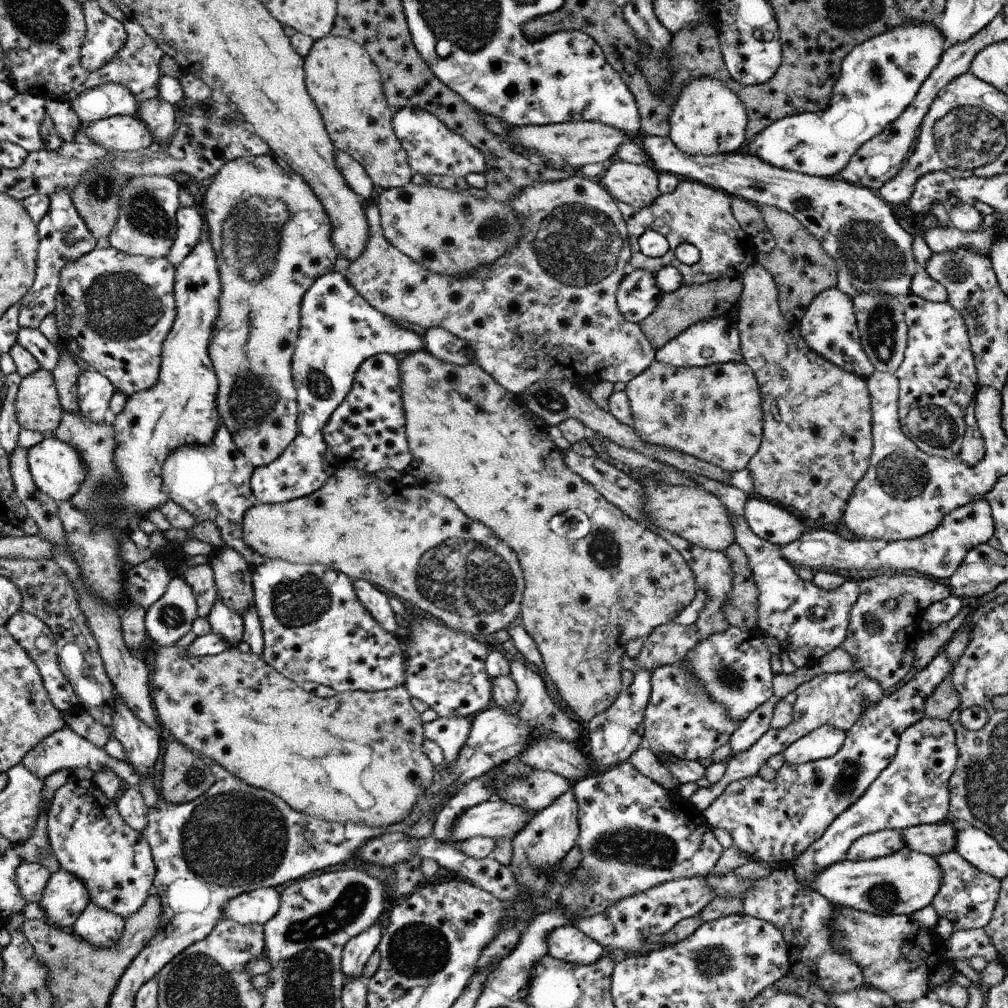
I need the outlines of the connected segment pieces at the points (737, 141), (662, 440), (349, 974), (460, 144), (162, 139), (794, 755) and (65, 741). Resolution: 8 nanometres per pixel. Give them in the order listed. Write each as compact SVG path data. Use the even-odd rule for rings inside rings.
M700 77L684 84L672 110L670 110L670 132L668 137L674 146L692 156L714 156L737 152L748 140L748 115L740 96L727 84L712 77Z
M655 361L626 383L638 436L734 473L748 466L761 445L763 412L761 392L752 369L742 361L706 367L674 368Z
M380 924L372 925L366 932L358 934L347 944L346 950L342 954L343 973L347 980L364 979L363 972L366 962L377 949L383 931Z
M407 107L393 114L393 129L402 148L408 154L408 164L414 173L466 178L470 172L486 174L486 158L464 136L450 130L434 114L422 108Z
M160 96L154 100L144 100L137 112L142 121L155 134L155 142L166 145L177 129L177 107L162 100Z
M824 725L796 740L781 753L788 764L806 764L834 756L844 744L845 738L845 731Z
M67 725L60 728L60 730L56 730L56 732L47 736L42 743L39 743L38 746L32 748L27 755L24 755L21 763L26 770L30 770L30 772L32 772L36 778L40 778L40 780L48 778L52 772L62 770L62 768L64 768L64 770L86 768L90 769L93 773L100 772L100 770L112 770L114 774L125 778L124 785L127 786L137 786L141 781L138 772L136 772L130 764L110 757L103 748L94 746L92 742L82 738L79 734L76 734L76 732Z

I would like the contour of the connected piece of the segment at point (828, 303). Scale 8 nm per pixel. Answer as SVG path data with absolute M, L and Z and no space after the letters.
M833 287L815 296L796 326L800 336L816 351L816 354L830 360L832 364L836 364L846 372L868 379L875 370L860 344L860 331L856 322L853 298Z

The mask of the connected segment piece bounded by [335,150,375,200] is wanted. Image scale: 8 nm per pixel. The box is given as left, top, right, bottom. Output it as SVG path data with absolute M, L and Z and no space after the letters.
M336 150L335 155L336 164L339 171L343 173L344 180L347 180L348 186L363 200L371 198L375 187L374 182L359 161L354 160L348 153L340 150Z

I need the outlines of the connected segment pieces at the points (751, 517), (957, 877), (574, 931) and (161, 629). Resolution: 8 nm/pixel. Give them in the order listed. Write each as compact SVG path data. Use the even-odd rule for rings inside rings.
M759 496L745 502L744 520L756 536L781 547L798 540L807 531L797 514Z
M956 851L935 856L942 870L942 886L931 904L939 918L948 918L954 930L984 928L992 918L999 897L1001 881L972 866Z
M574 925L560 926L547 936L547 954L562 962L588 966L607 952Z
M172 577L164 596L145 610L145 633L148 642L153 647L176 645L184 634L192 630L198 617L199 603L194 589L182 578Z

